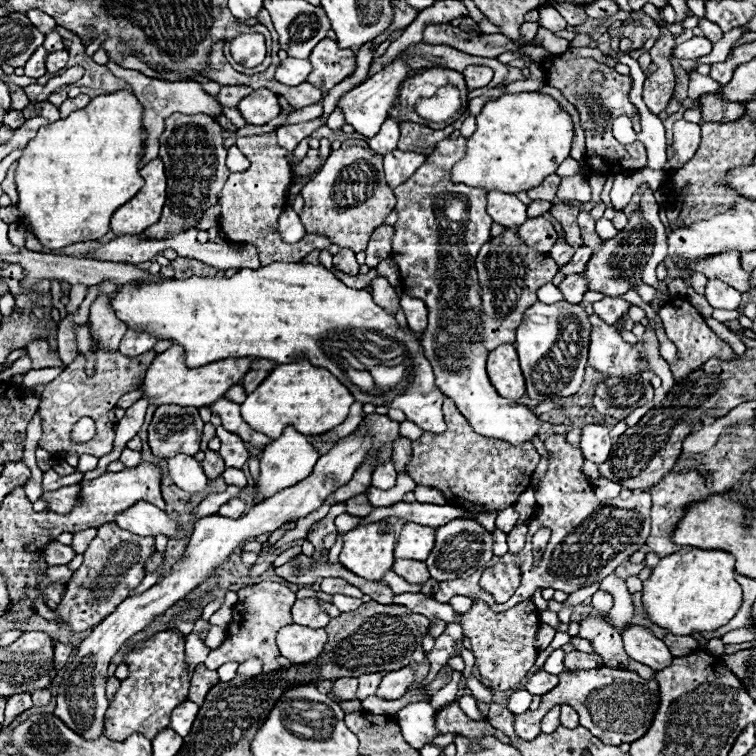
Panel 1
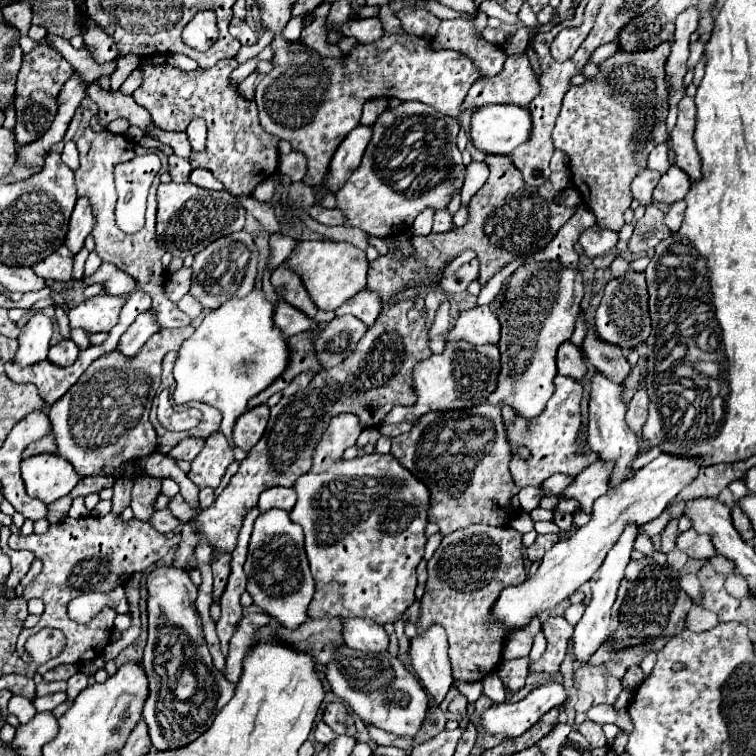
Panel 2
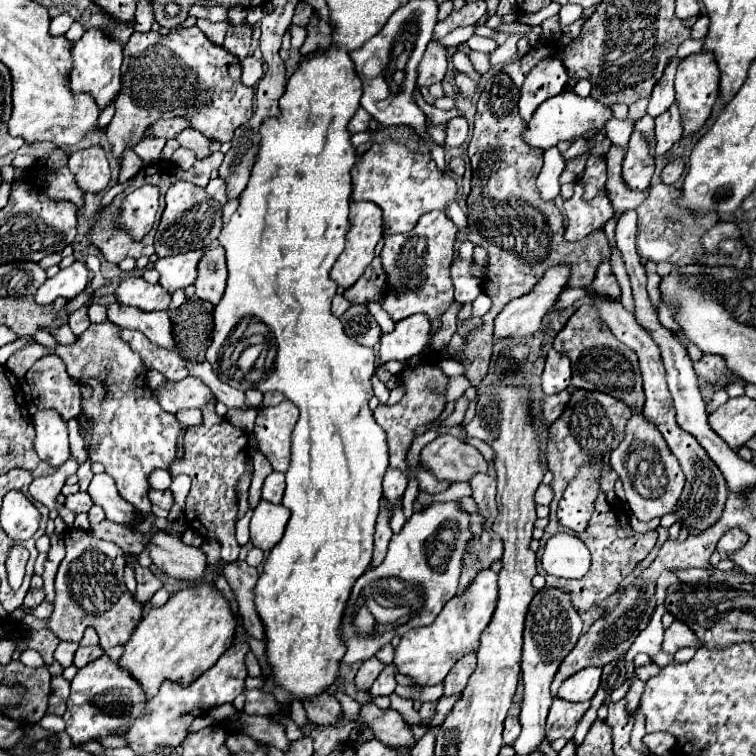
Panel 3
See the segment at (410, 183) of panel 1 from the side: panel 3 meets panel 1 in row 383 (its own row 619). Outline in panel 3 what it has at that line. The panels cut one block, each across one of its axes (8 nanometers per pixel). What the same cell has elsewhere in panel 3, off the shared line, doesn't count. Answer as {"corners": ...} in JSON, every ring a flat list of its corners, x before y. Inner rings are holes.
{"corners":[[490,568,480,570,480,574,476,574,472,586,468,586,468,590,456,594,452,600,448,600,448,604,444,606,444,612,438,614,436,622,432,622,430,626,424,628,412,628,408,630,402,640,400,646,396,648,396,656,394,656,394,664,398,668,400,674,408,676,414,680,414,684,440,684,448,670,454,666,454,662,464,656,470,650,478,650,478,640,480,640,480,632,488,626,492,612,496,608,496,600,498,600,498,574]]}

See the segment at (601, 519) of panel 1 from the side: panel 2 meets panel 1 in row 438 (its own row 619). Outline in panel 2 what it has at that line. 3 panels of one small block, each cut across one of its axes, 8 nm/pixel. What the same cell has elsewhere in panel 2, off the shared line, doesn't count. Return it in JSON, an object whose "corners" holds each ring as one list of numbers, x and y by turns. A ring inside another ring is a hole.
{"corners":[[550,616,544,624,542,624,542,630,546,634,546,640,548,640,548,646,544,650,544,654,540,656,540,660,532,662,528,666,528,672,530,674,538,674,538,672,548,672,548,674,556,674,564,656,566,656,566,650,568,650,568,640,572,636,572,630,574,626,566,622,566,618,562,616]]}

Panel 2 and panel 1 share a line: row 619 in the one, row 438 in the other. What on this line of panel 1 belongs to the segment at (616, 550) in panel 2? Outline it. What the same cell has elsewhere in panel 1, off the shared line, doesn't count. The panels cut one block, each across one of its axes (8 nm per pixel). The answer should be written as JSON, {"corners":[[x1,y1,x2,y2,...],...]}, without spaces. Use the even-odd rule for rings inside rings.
{"corners":[[588,424,582,428,580,450,586,460,594,464,604,464,612,450,612,440,608,436,608,428,604,424]]}

